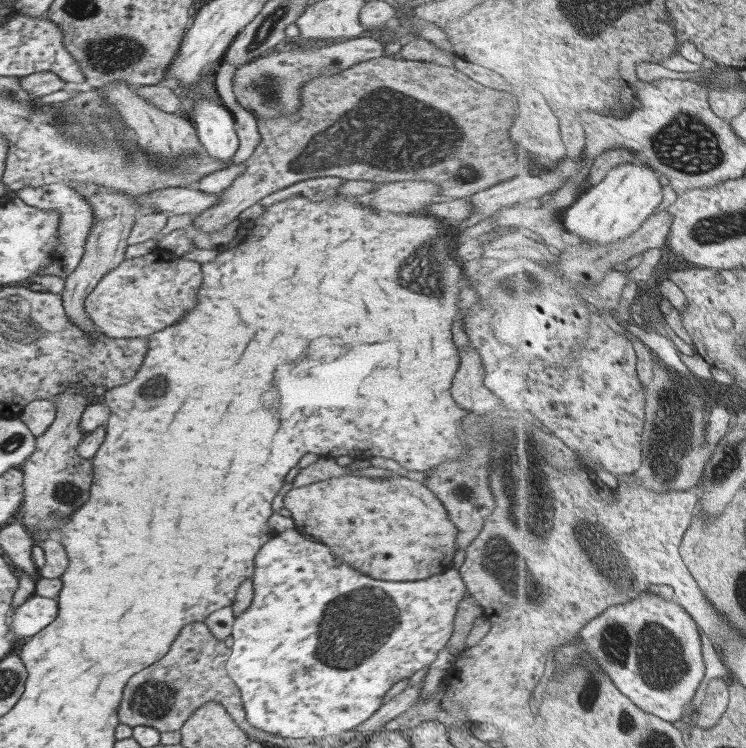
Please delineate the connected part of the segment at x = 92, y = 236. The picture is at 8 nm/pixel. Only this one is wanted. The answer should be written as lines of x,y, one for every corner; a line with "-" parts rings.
66,182
72,189
78,191
92,207
94,211
94,222
86,244
84,244
84,254
80,264
76,266
76,270
67,277
65,287
60,293
66,316
70,318
72,324
76,324
78,328
82,328
82,332
88,334
88,338
94,342
96,336
100,333
99,328
90,320
85,310
86,297
94,290
94,287
112,270
115,270
124,260
127,240
130,229
134,225
134,217
141,213
140,204
136,195
124,194
124,192
116,192
112,188
100,186
100,184
86,184
86,182

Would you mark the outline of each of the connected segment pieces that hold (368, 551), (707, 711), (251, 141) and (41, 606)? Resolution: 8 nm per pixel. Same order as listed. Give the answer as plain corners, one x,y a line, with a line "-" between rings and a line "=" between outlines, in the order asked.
352,474
332,477
308,486
294,487
286,492
284,508
292,513
292,520
299,531
311,534
318,544
329,546
333,555
376,580
426,580
452,569
457,551
458,527
449,518
437,496
409,476
370,478
=
717,677
711,679
708,684
705,684
704,691
701,692
706,697
702,700
703,704
696,711
694,719
698,722
698,727
714,728
724,713
728,711
730,704
730,690
728,690
728,681
726,678
=
232,91
232,98
219,99
222,101
222,105
233,114
236,125
235,132
239,139
239,147
234,153
235,159
232,159
232,162
245,162
252,155
252,151
256,149
258,143
261,142
256,117
240,105
240,101
234,97
234,91
=
32,594
22,601
7,619
10,641
30,638
50,625
58,614
56,600

